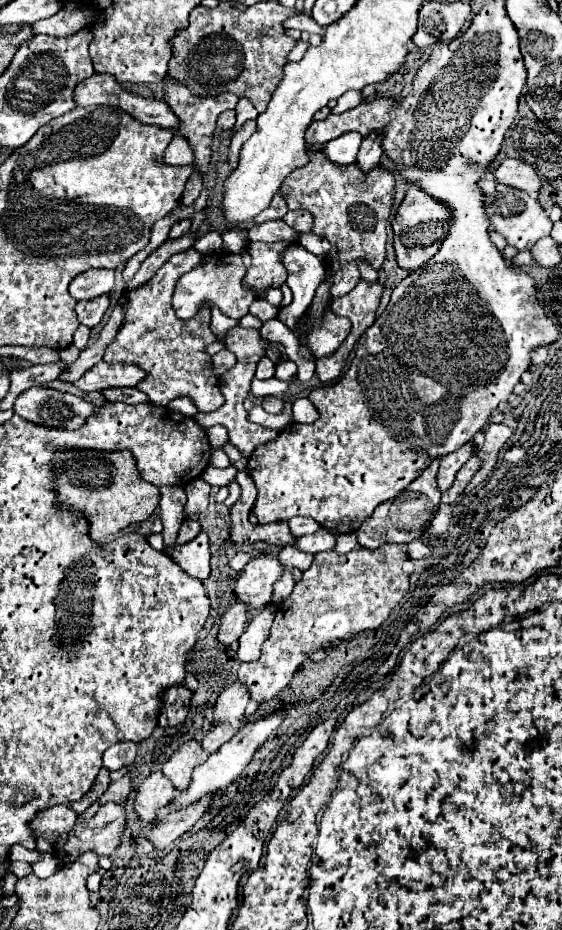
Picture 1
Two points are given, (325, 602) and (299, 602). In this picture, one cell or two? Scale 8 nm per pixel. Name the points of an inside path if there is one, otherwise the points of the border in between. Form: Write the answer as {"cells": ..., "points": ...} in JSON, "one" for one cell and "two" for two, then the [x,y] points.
{"cells":"one","points":[[323,607]]}

